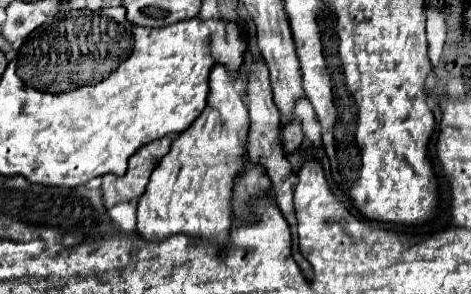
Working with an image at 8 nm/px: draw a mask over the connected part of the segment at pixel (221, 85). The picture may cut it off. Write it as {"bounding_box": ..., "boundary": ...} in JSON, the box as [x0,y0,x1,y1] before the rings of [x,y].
{"bounding_box":[135,63,249,243],"boundary":[[[215,63],[209,75],[207,107],[191,123],[191,127],[187,127],[183,133],[177,135],[169,153],[155,167],[149,187],[145,195],[141,195],[139,205],[137,205],[137,229],[135,231],[143,235],[147,241],[161,241],[175,233],[187,233],[187,235],[209,237],[209,239],[215,239],[217,243],[225,243],[225,235],[231,229],[229,197],[233,189],[233,179],[241,171],[243,161],[245,161],[247,131],[249,131],[249,115],[247,115],[247,107],[241,101],[241,95],[235,89],[235,79],[225,65]]]}

